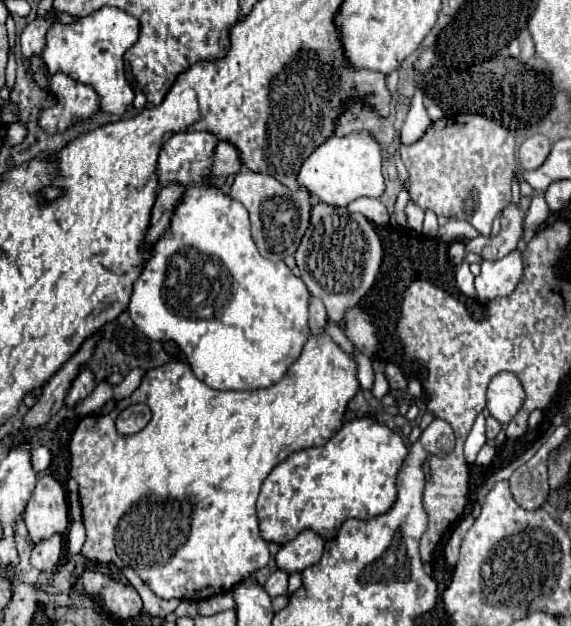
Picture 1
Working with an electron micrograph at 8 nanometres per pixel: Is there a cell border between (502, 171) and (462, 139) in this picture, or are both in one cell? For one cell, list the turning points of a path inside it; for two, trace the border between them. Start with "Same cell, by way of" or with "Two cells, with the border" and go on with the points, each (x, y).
Same cell, by way of (484, 145), (468, 149)

